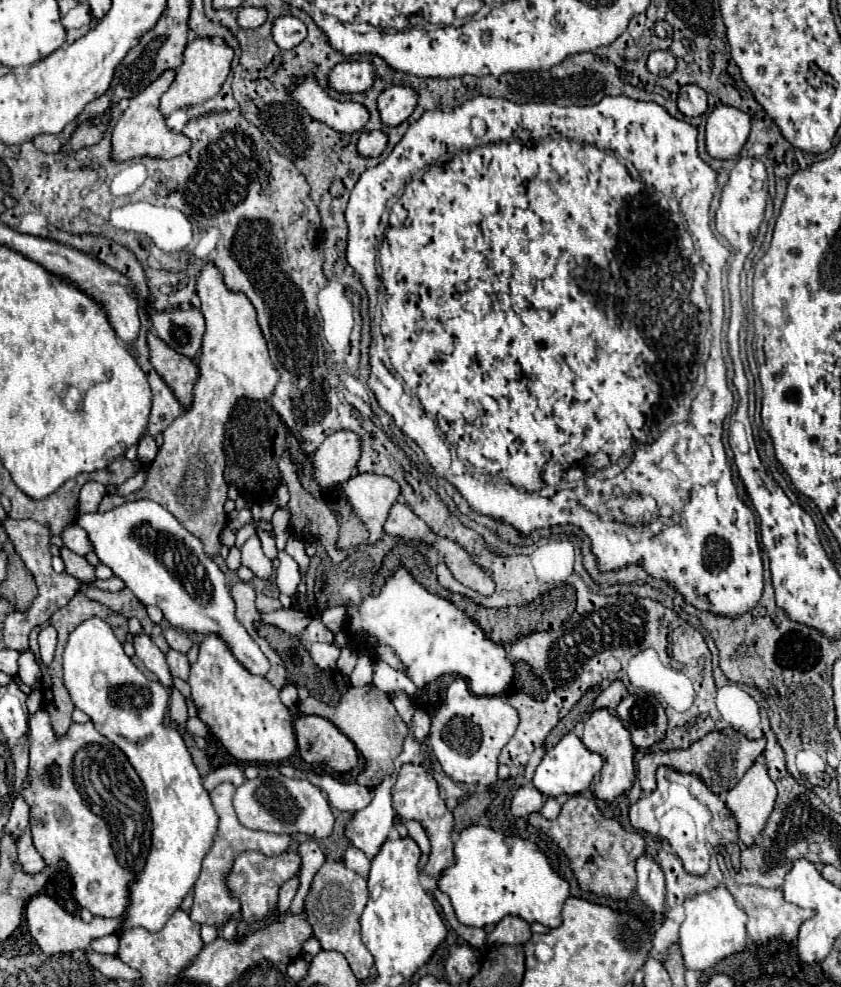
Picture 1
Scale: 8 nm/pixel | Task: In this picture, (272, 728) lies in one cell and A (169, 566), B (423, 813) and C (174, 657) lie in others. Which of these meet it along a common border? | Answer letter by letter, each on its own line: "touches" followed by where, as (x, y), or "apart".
A: touches (234, 656)
B: apart
C: touches (188, 672)

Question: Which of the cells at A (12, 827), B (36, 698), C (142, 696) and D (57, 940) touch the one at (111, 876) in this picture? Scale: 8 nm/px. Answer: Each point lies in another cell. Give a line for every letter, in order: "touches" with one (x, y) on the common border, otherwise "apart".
A: touches (27, 806)
B: touches (35, 711)
C: touches (146, 801)
D: touches (107, 917)

